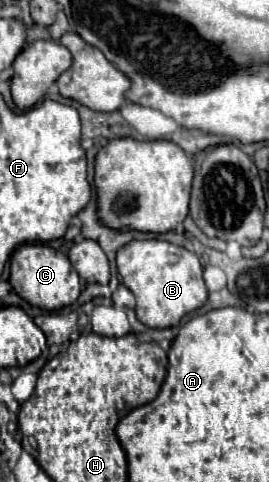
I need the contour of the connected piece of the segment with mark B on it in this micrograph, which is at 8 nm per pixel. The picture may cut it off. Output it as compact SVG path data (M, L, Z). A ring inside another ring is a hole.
M132 239L118 249L116 263L124 285L128 285L136 297L136 315L146 327L176 327L186 313L206 303L208 289L202 279L200 259L180 245L172 245L162 239Z

